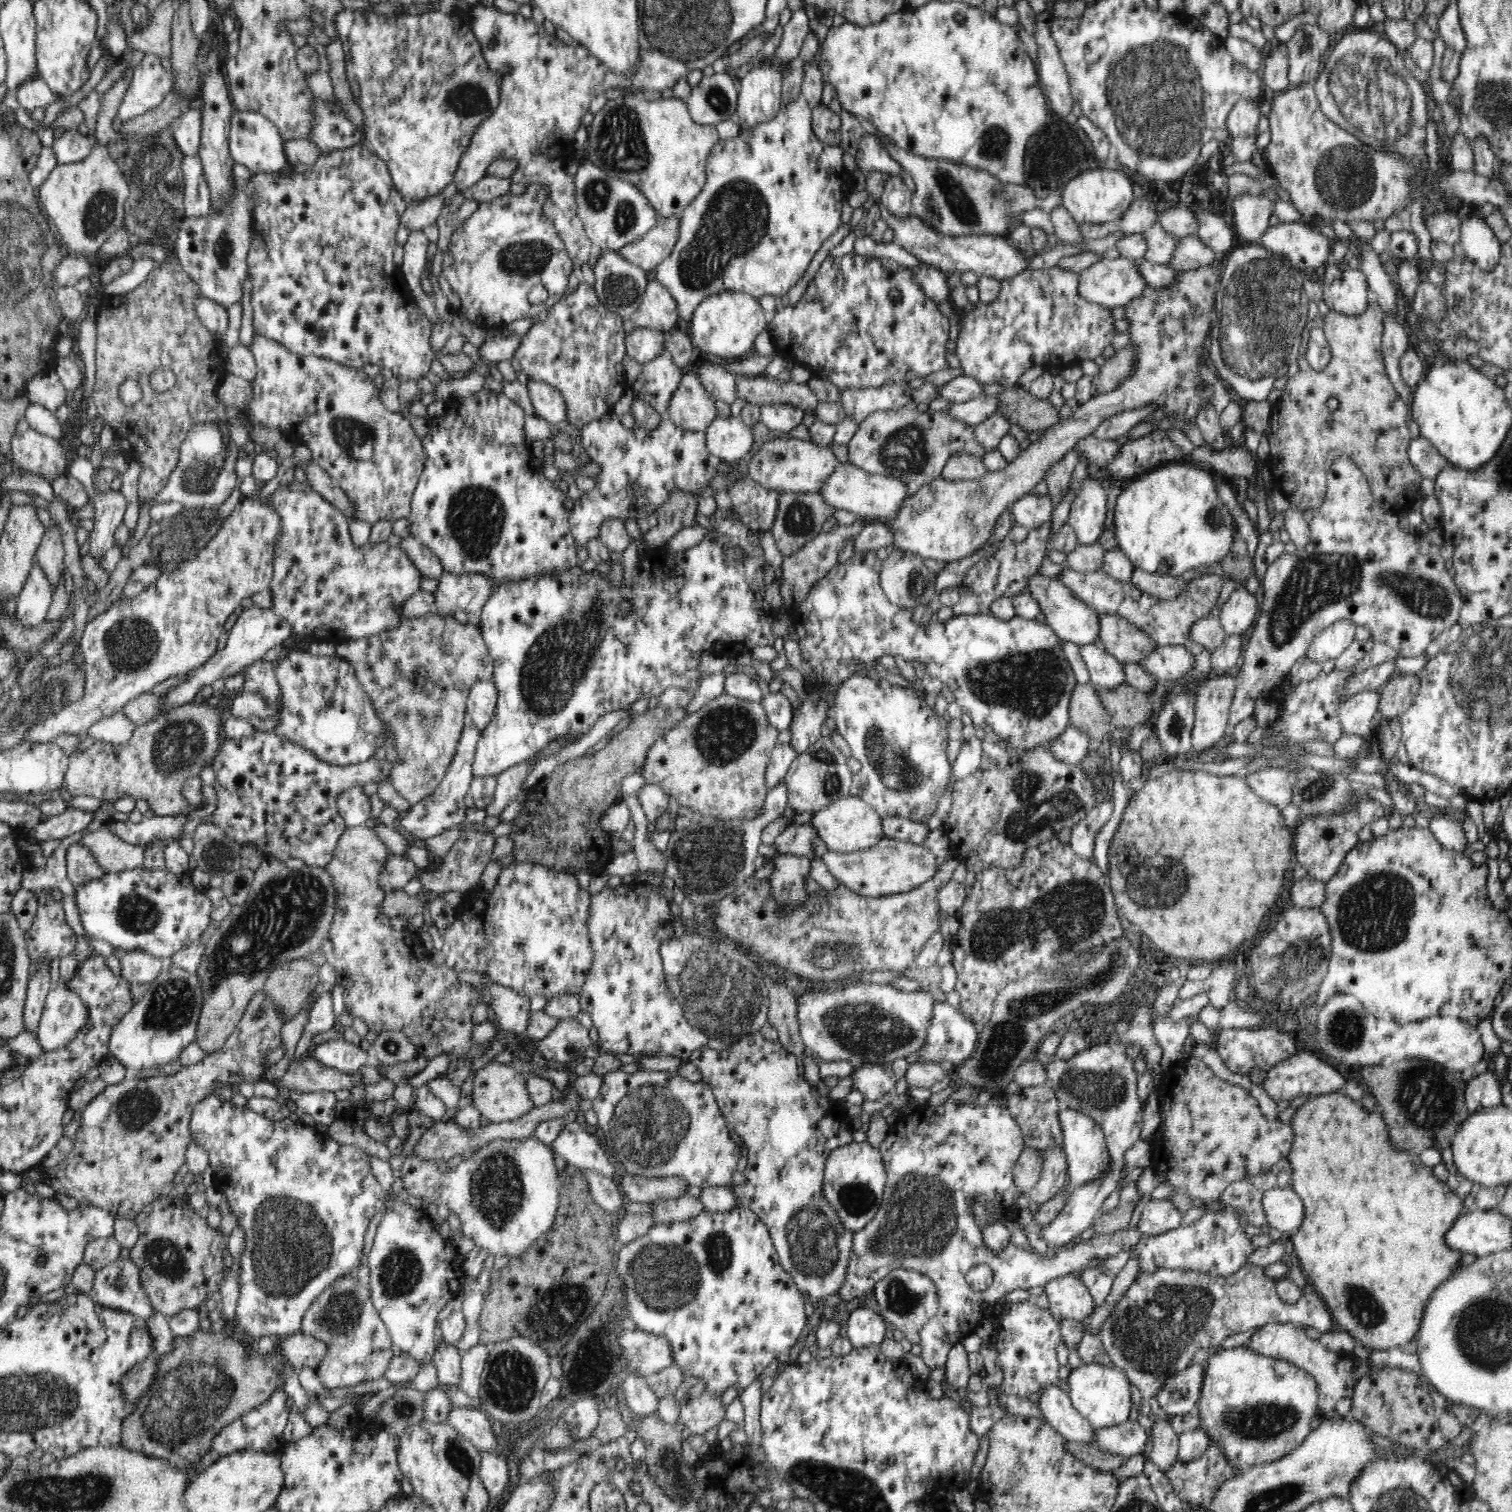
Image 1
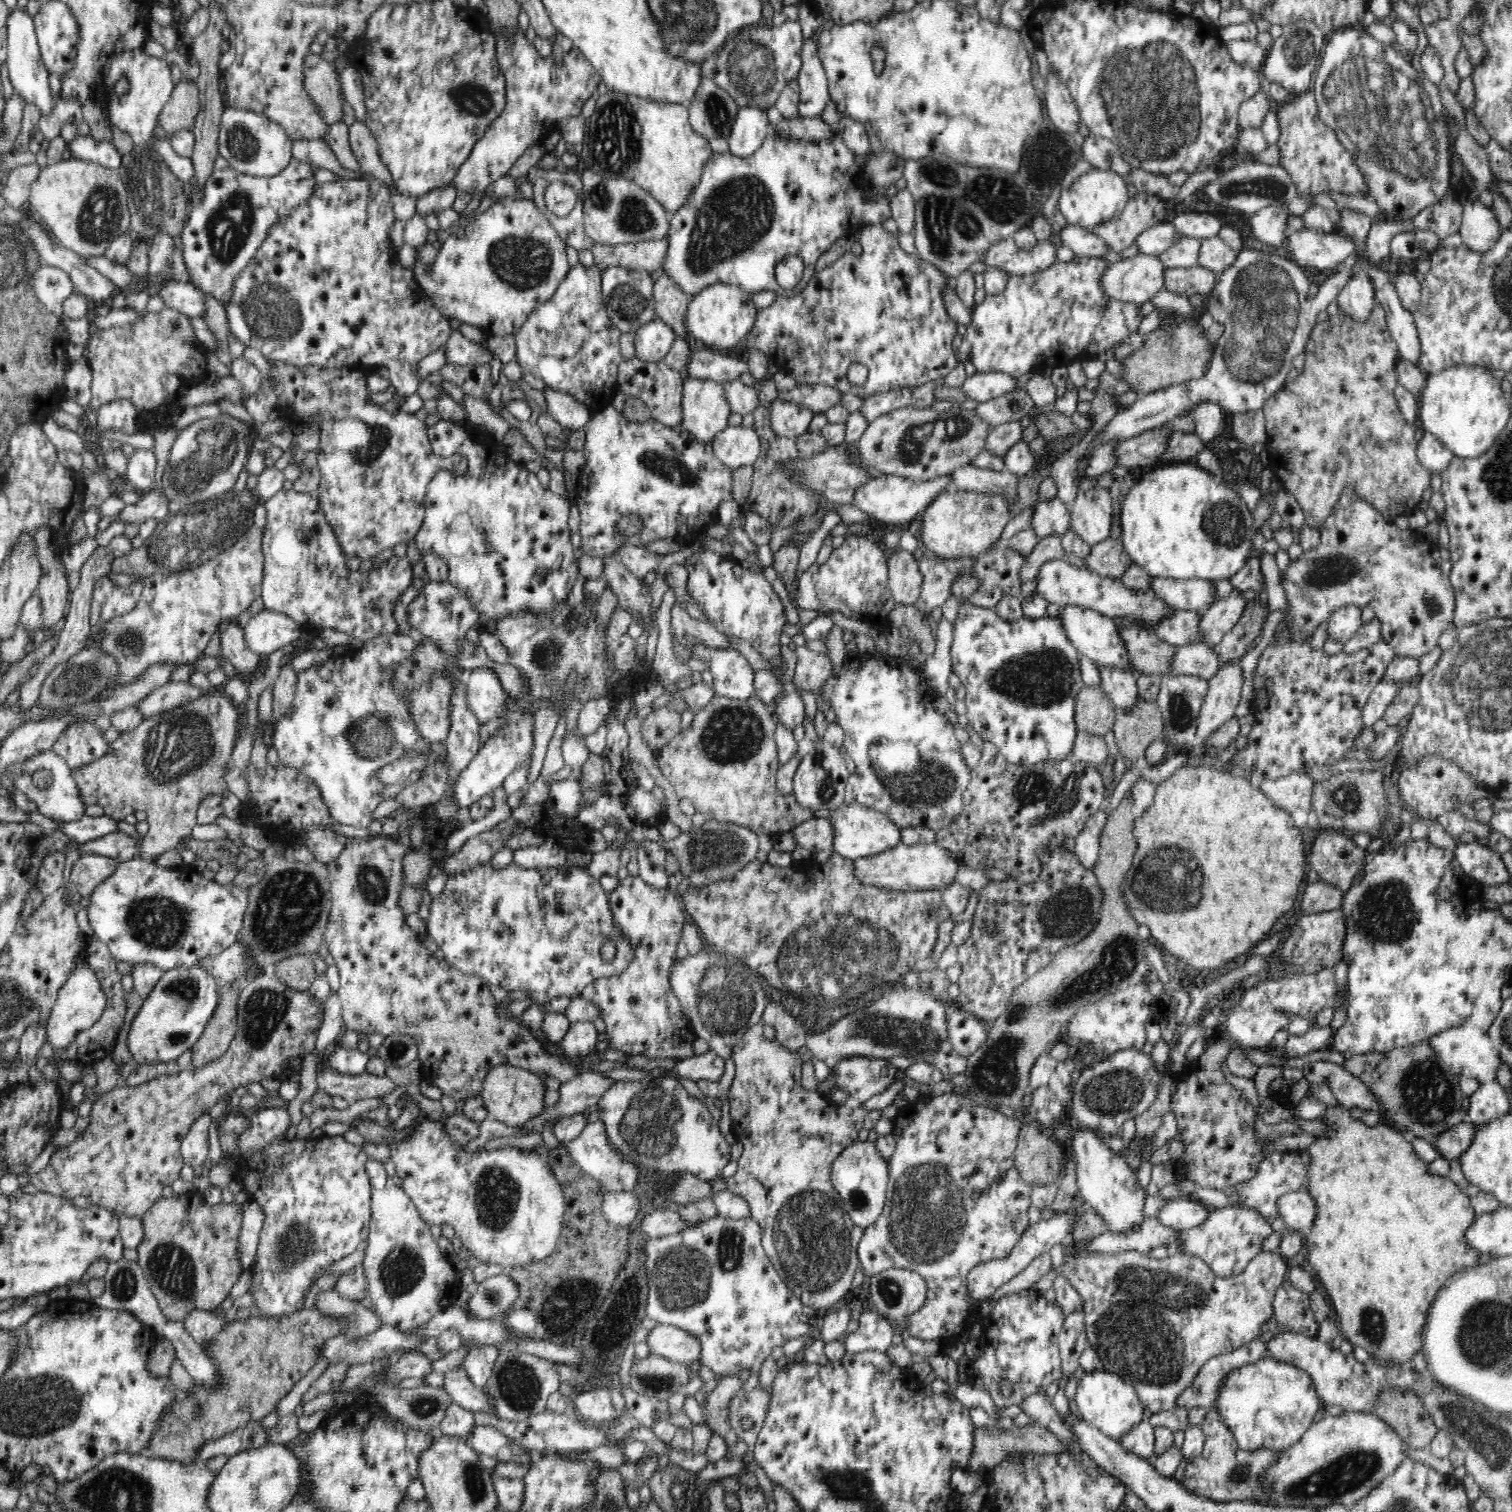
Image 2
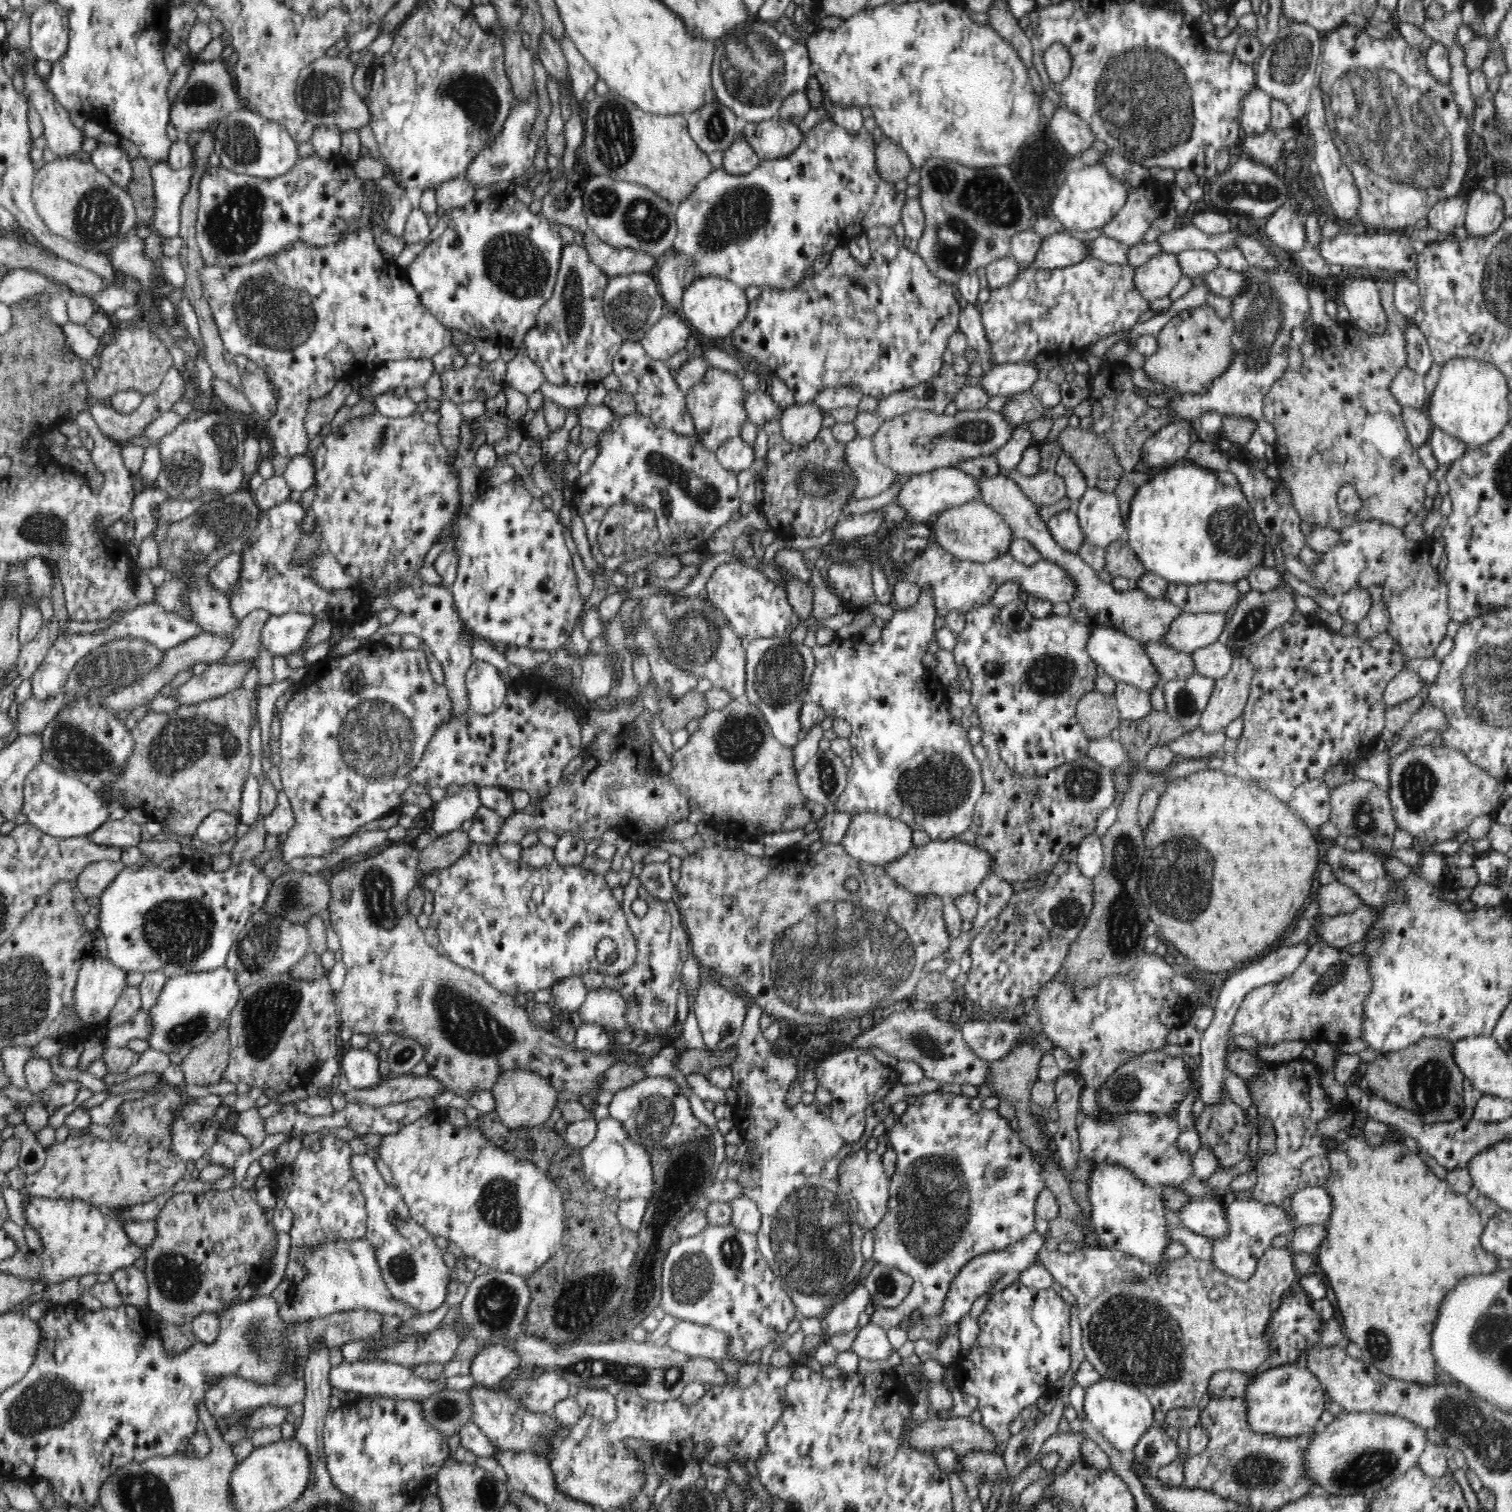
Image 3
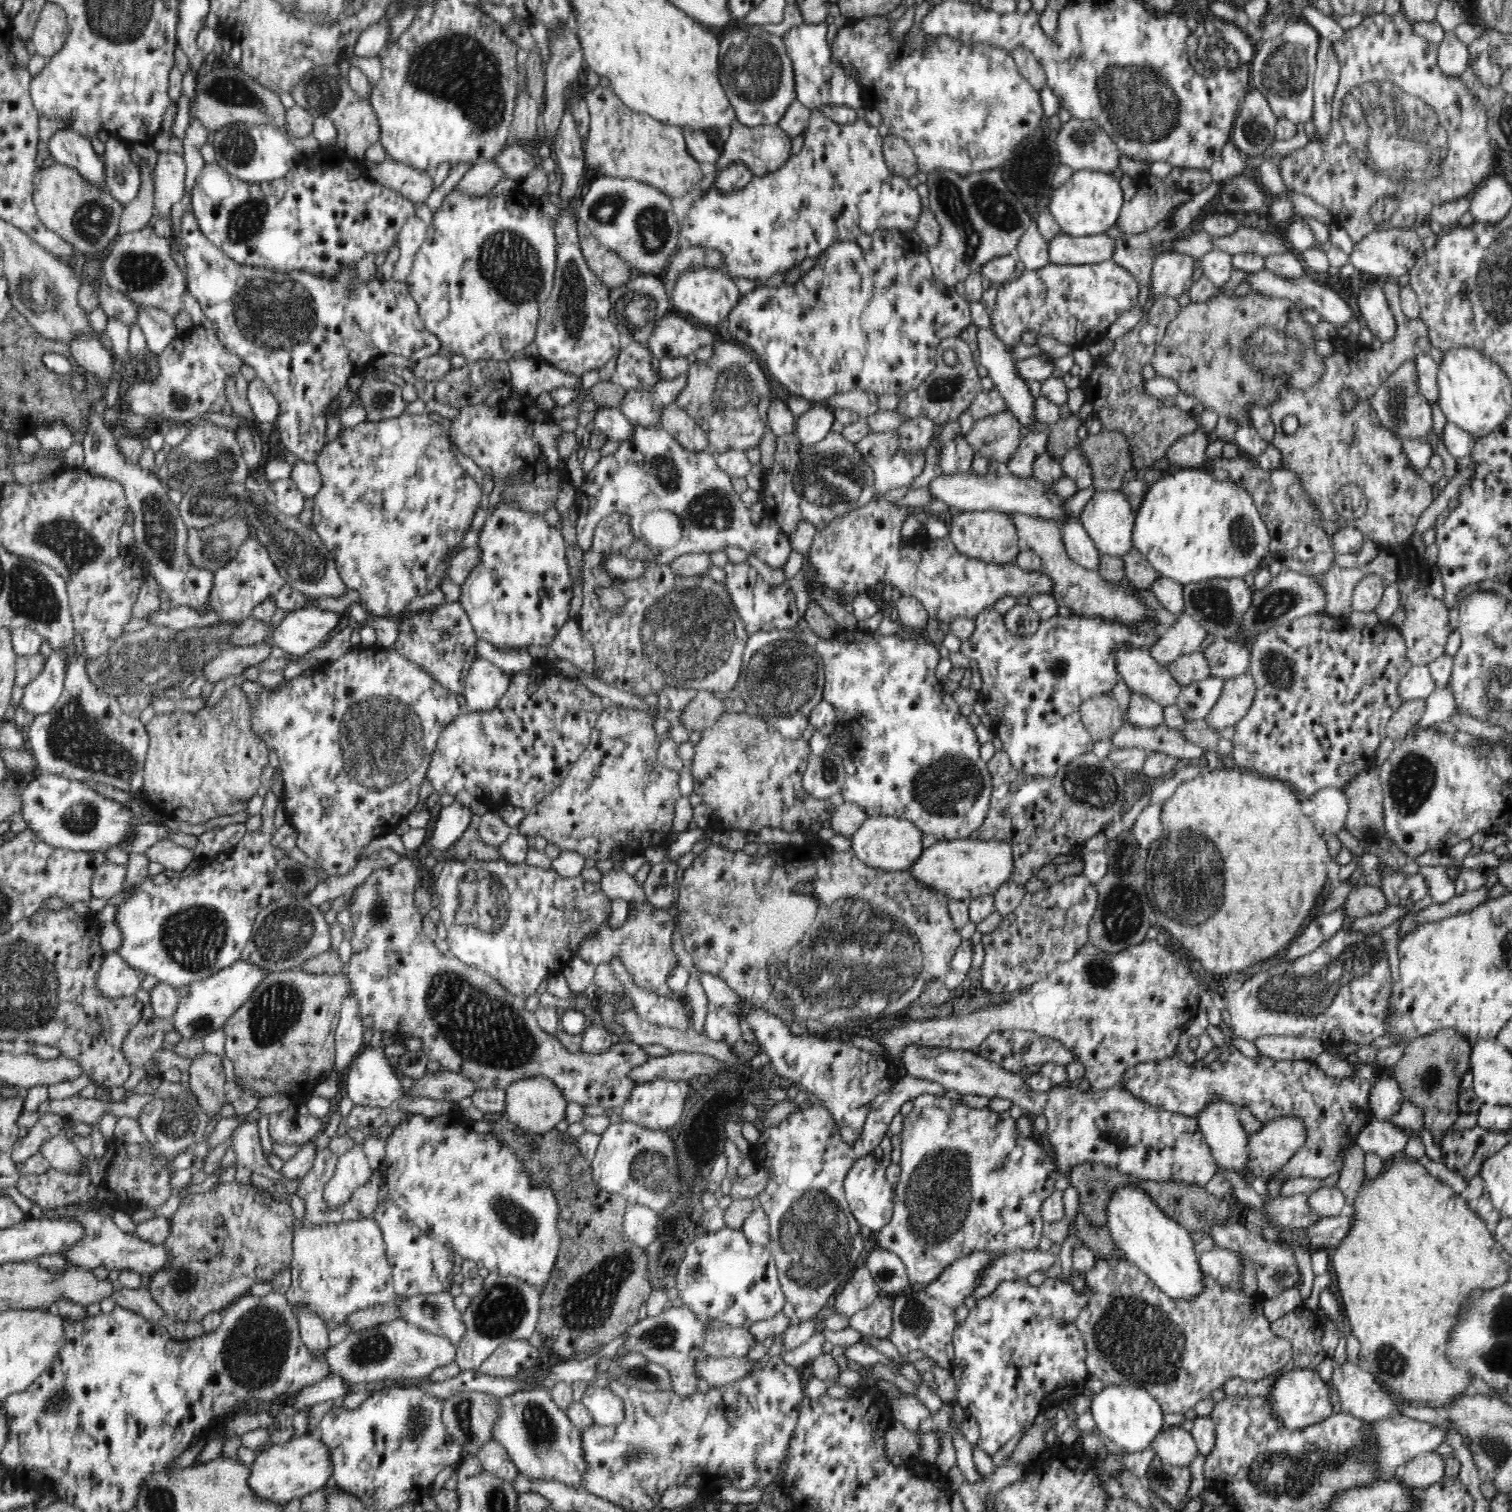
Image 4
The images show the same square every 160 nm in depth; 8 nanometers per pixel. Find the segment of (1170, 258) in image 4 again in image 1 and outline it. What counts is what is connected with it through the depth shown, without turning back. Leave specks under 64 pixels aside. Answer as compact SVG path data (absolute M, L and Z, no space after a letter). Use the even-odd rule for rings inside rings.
M1128 258L1103 259L1090 268L1080 272L1078 291L1087 302L1098 304L1106 309L1114 309L1117 306L1126 307L1130 302L1143 296L1147 288L1146 280L1142 277L1137 261Z

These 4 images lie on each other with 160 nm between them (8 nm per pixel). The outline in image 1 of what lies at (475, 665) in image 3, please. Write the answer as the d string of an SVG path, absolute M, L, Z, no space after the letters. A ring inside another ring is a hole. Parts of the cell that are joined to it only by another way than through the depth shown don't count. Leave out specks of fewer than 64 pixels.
M492 679L475 682L470 689L467 704L466 716L470 716L472 725L481 732L494 719L497 708L498 689Z

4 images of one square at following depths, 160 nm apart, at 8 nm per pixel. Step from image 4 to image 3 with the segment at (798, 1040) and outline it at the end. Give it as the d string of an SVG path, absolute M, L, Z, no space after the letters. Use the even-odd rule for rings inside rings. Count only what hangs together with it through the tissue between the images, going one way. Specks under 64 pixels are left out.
M854 1047L822 1058L814 1069L814 1076L819 1084L831 1092L831 1119L836 1132L846 1143L858 1142L862 1138L866 1126L866 1107L880 1101L898 1082L894 1067L878 1061L870 1050Z

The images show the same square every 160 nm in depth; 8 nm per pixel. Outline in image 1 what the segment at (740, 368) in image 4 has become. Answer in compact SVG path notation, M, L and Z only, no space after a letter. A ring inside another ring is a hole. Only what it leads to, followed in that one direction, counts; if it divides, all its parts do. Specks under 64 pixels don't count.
M691 369L685 371L668 402L667 418L686 430L705 432L717 414L716 401L704 389L699 376Z

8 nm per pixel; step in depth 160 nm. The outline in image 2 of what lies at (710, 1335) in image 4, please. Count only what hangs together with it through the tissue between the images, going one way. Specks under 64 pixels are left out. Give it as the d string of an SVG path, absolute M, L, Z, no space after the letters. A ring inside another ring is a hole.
M657 1325L646 1335L644 1343L650 1353L656 1353L666 1360L680 1364L691 1364L700 1356L700 1340L688 1332L672 1325Z

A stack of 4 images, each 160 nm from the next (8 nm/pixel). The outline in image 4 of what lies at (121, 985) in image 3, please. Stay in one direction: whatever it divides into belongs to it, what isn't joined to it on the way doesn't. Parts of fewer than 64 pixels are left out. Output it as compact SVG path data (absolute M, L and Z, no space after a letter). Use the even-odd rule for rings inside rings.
M106 953L94 978L95 990L111 1000L128 998L140 989L145 974L130 967L120 955Z

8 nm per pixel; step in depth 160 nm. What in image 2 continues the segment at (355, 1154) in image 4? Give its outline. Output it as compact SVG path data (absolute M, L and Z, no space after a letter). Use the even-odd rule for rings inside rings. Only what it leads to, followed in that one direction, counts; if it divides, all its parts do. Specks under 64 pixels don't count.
M368 1159L366 1172L372 1184L371 1220L367 1236L368 1247L364 1256L363 1268L366 1274L368 1295L372 1310L378 1315L383 1325L397 1328L401 1332L414 1332L424 1328L437 1312L443 1311L455 1303L459 1295L460 1279L451 1258L442 1255L437 1240L432 1238L431 1225L427 1224L402 1186L396 1186L386 1173L381 1161Z

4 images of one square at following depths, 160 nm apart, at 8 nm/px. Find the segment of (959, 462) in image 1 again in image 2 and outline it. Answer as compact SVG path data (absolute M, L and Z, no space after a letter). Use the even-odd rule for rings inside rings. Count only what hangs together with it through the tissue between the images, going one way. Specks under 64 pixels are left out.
M966 464L950 472L950 479L959 490L1001 494L1009 507L1013 506L1018 496L1019 476L1006 468L996 471Z

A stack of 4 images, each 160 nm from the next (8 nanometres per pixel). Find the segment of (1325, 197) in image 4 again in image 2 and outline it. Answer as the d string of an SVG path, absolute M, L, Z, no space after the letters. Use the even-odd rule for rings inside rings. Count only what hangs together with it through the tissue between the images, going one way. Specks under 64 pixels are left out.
M1352 26L1332 32L1322 47L1321 65L1312 84L1319 117L1353 154L1365 177L1368 195L1376 200L1389 221L1413 220L1424 208L1442 200L1450 184L1450 136L1444 116L1435 120L1428 93L1417 78L1418 72L1404 56Z

